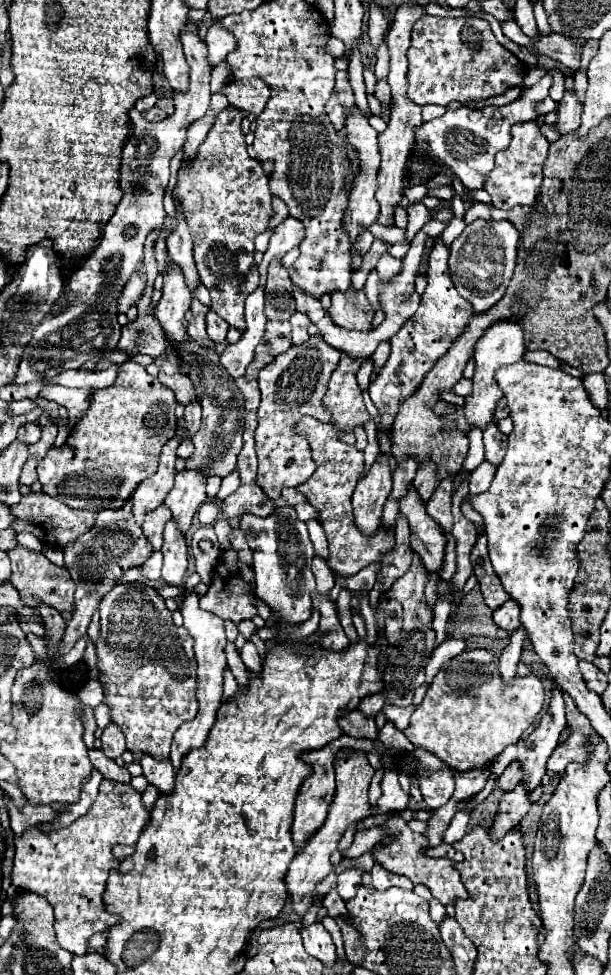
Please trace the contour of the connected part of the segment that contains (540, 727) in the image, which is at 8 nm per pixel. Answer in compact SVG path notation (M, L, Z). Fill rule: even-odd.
M552 681L552 693L550 693L548 713L544 713L544 715L540 717L540 721L536 723L536 729L534 729L528 737L524 737L524 739L520 739L518 743L506 747L506 749L490 763L490 771L494 771L494 773L500 775L500 771L504 771L512 759L518 759L518 761L522 763L522 769L524 769L524 781L528 783L528 789L532 791L532 789L540 783L540 779L546 775L546 761L548 761L548 757L552 755L552 751L556 749L560 731L562 731L564 727L566 727L566 715L564 715L562 691L560 691L560 687L556 685L556 681Z

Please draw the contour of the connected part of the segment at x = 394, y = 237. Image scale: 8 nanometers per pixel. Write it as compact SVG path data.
M374 223L370 227L368 227L367 230L370 231L375 238L382 239L389 244L401 242L405 238L405 229L400 229L397 226L388 228Z

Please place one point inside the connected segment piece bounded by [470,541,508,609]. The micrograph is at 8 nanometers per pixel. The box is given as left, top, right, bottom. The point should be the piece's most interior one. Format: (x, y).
(494, 595)

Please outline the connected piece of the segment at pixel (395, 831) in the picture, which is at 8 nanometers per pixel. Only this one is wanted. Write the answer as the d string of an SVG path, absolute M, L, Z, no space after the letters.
M392 817L388 823L386 823L386 835L396 835L398 839L392 841L388 847L378 847L378 851L374 853L374 859L384 865L388 871L392 873L398 873L398 875L406 875L412 883L424 883L432 895L440 901L440 903L450 903L454 901L456 897L468 897L468 891L464 889L462 881L460 881L460 875L458 871L454 869L454 861L450 859L430 859L426 855L422 855L422 849L428 847L428 839L424 835L418 835L418 833L412 833L408 827L406 827L406 821L400 819L400 817Z

